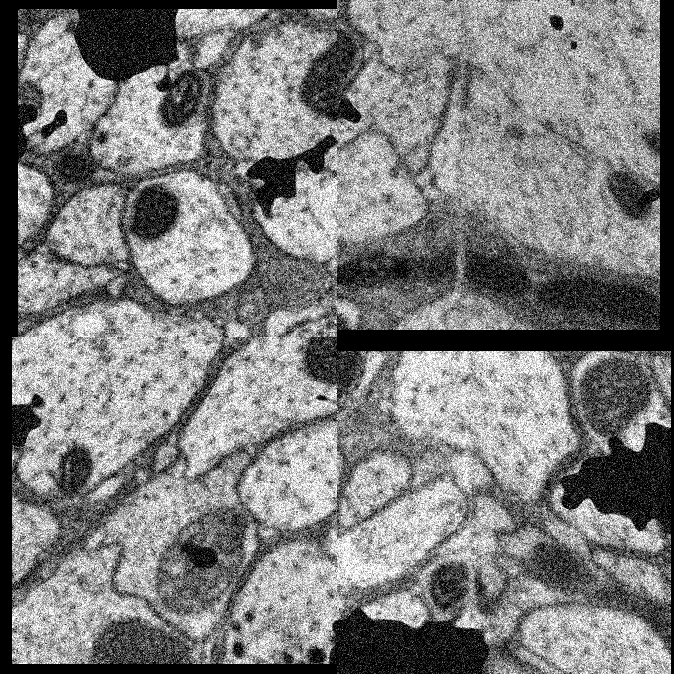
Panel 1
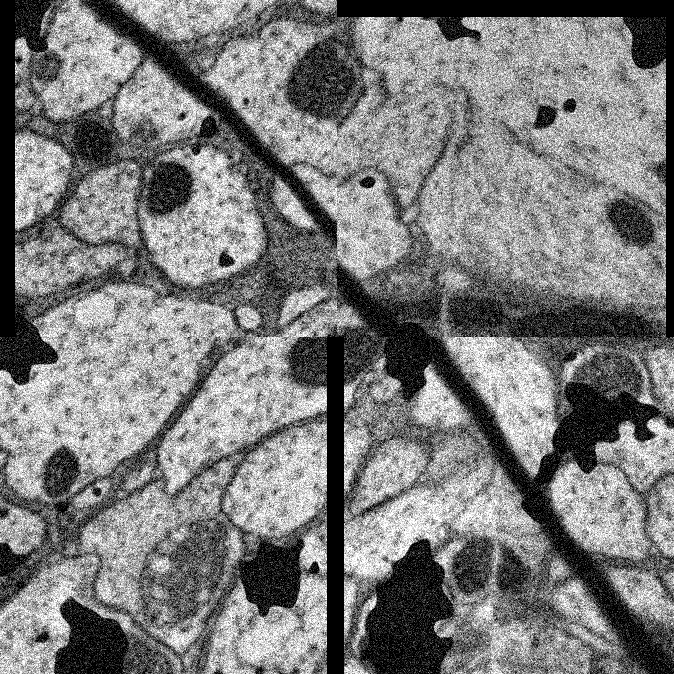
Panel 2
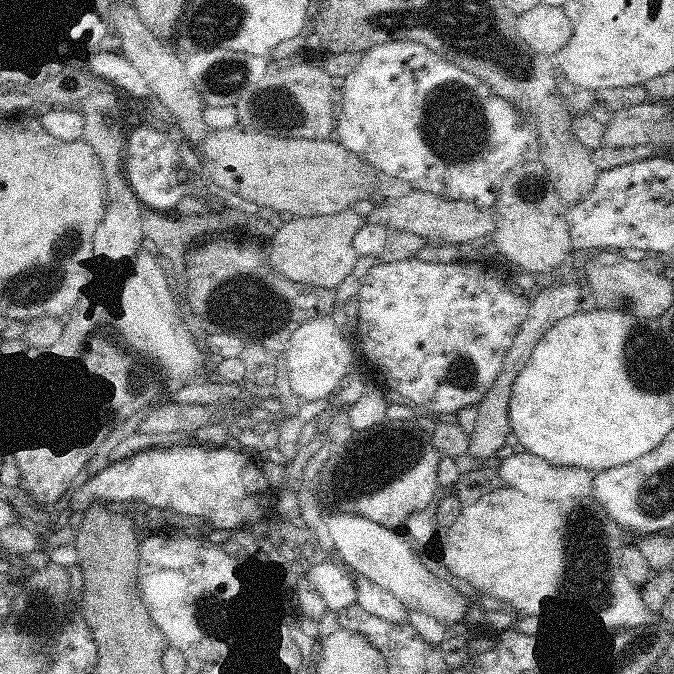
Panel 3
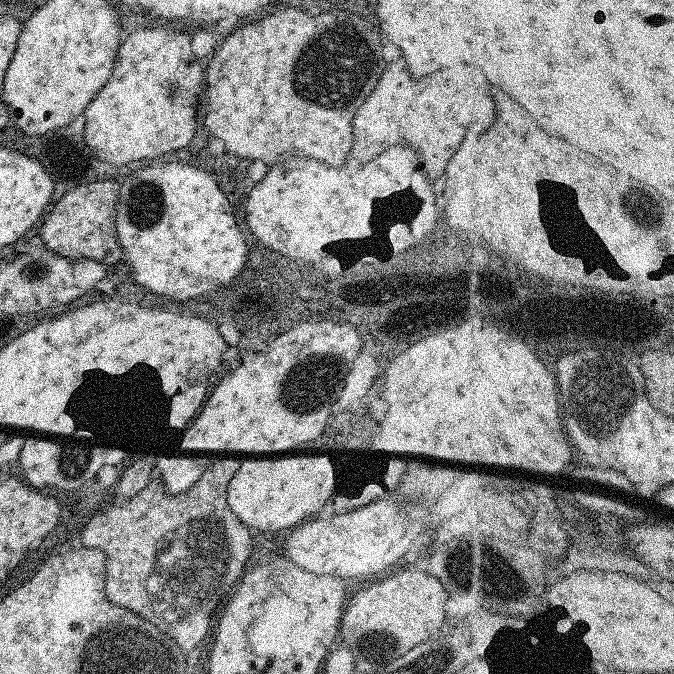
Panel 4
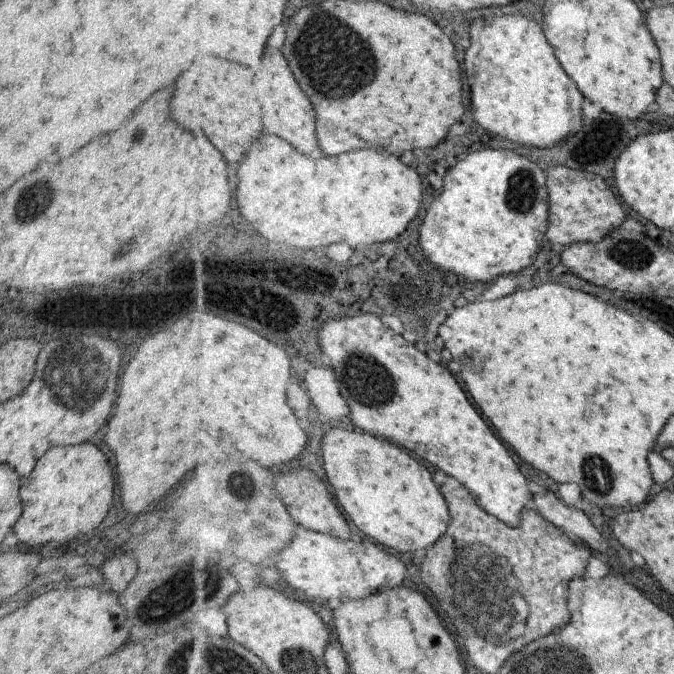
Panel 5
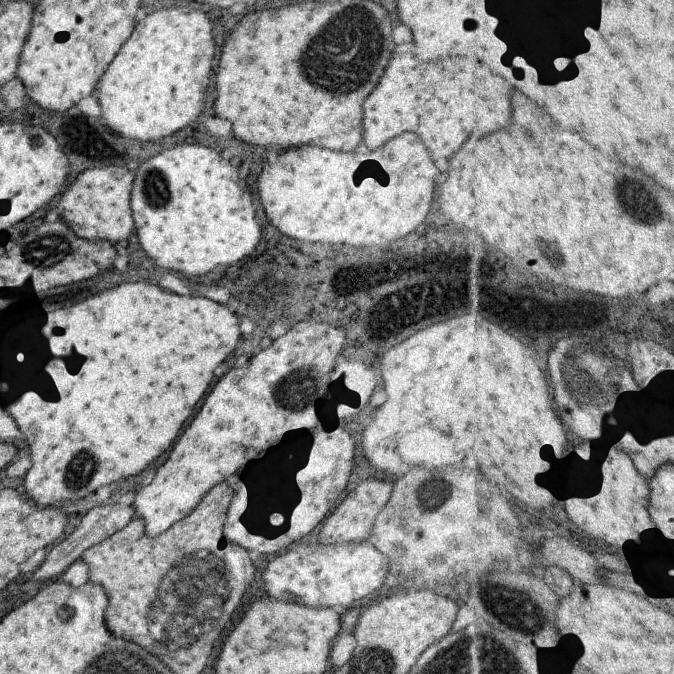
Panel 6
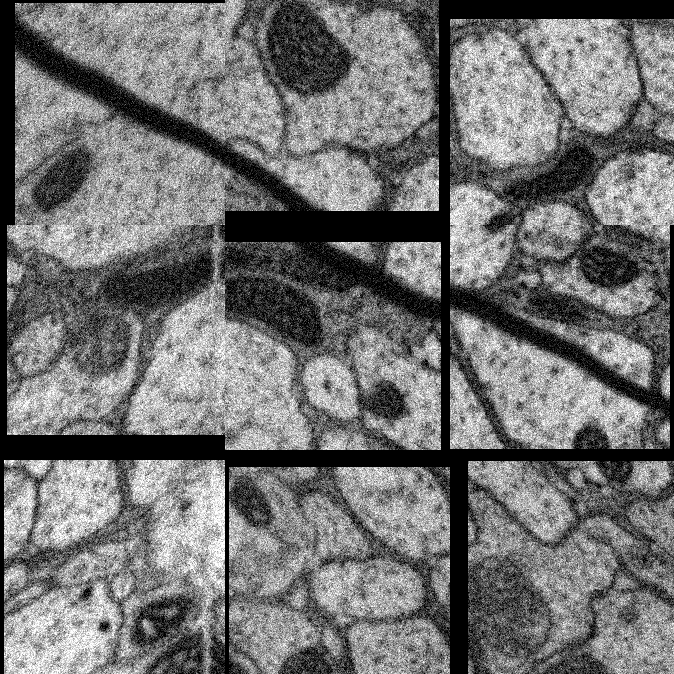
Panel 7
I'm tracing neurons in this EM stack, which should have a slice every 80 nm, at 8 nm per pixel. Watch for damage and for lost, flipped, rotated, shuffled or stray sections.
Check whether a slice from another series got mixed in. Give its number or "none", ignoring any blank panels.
3

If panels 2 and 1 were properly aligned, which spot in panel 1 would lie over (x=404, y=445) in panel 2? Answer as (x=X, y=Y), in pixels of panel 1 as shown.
(x=380, y=471)

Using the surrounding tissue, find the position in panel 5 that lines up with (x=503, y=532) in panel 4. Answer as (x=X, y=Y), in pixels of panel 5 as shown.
(x=173, y=549)

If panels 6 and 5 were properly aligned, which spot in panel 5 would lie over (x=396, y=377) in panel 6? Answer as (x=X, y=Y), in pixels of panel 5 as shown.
(x=277, y=377)

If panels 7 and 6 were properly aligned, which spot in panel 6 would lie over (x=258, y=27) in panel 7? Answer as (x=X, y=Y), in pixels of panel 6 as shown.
(x=395, y=25)

